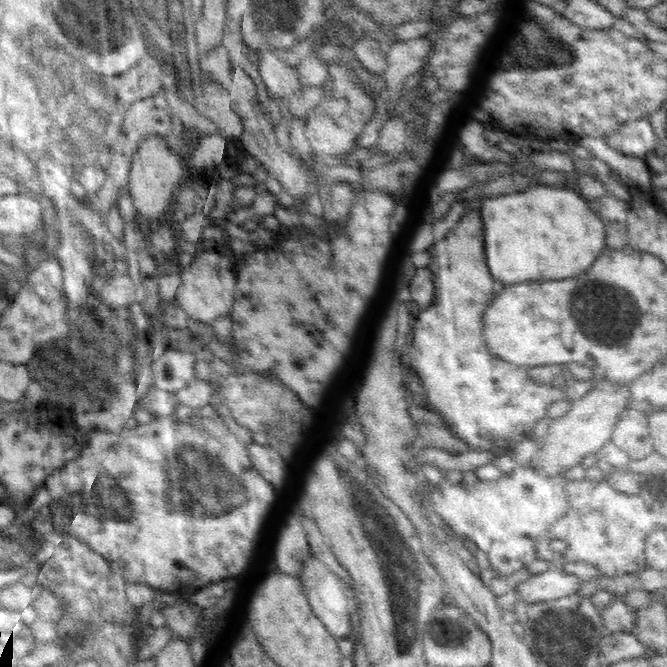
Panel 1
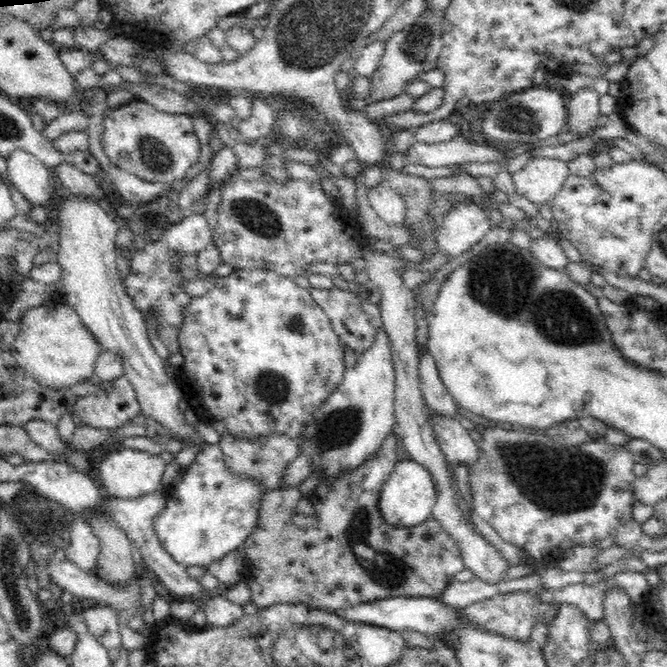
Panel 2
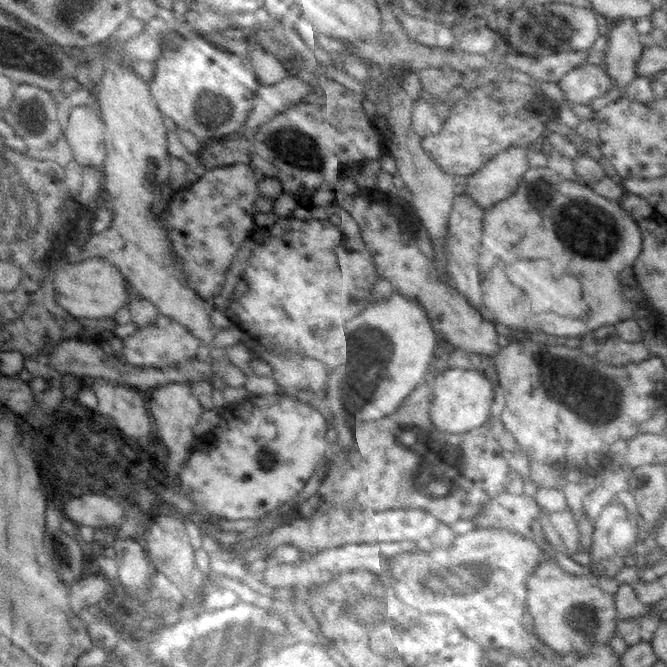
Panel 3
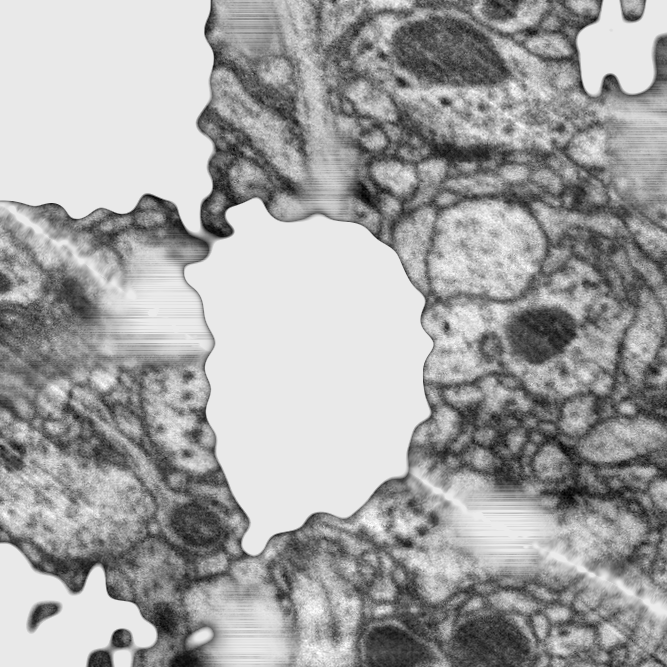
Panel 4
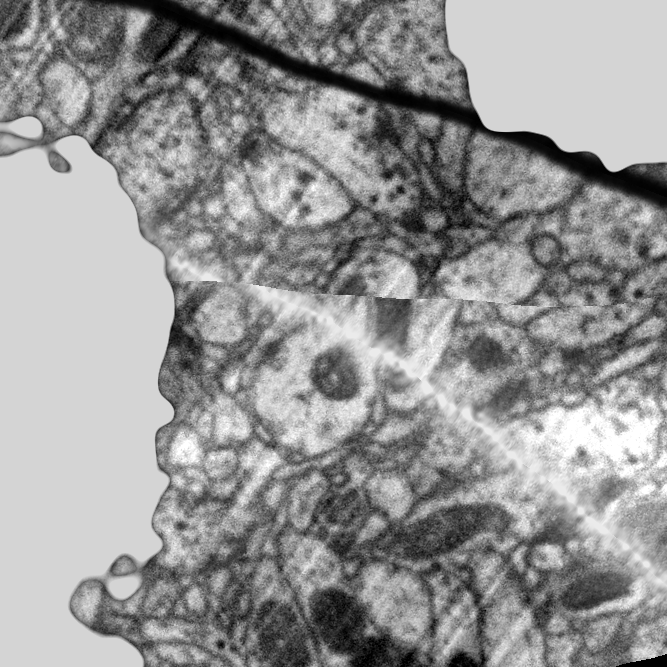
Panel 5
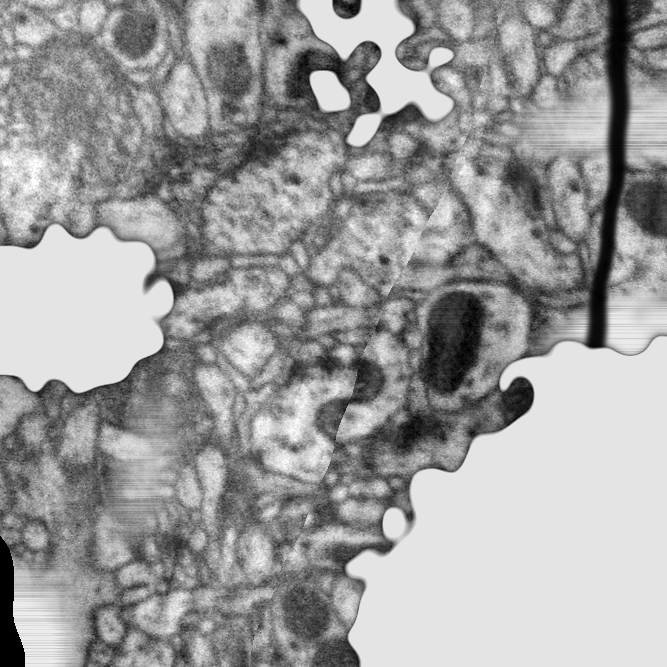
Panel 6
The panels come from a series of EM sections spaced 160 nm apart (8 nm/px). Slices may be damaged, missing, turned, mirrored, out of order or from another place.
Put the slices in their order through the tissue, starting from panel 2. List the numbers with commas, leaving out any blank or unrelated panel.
2, 3, 6, 5, 4, 1

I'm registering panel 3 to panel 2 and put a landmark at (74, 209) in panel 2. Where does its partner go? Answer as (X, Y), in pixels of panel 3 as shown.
(126, 153)

